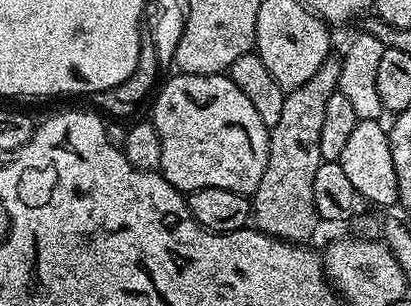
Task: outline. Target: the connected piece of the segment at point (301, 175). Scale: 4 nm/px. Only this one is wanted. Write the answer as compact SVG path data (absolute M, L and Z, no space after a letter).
M329 56L311 78L288 92L279 122L270 128L267 167L259 189L251 197L254 224L265 235L302 244L308 242L320 226L314 199L315 174L323 161L319 153L319 136L327 102L339 87L341 62L338 56Z

